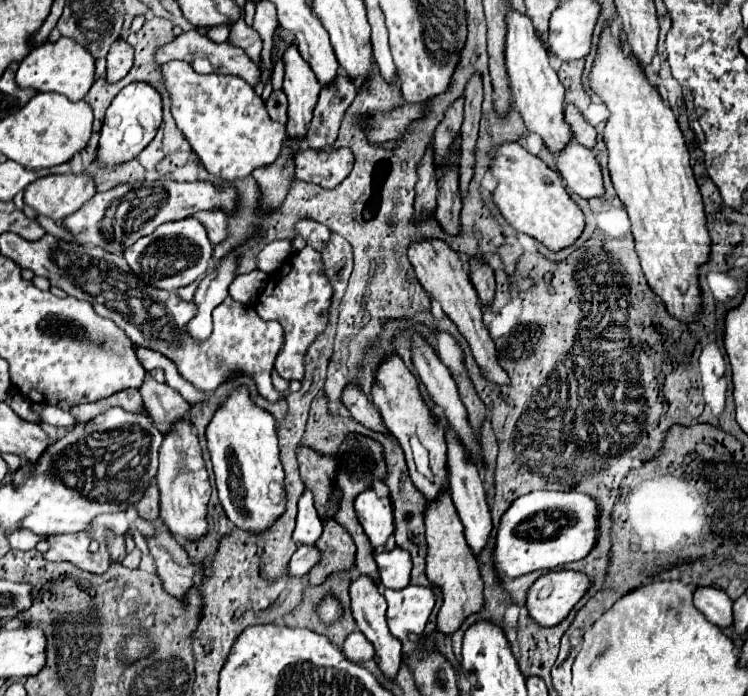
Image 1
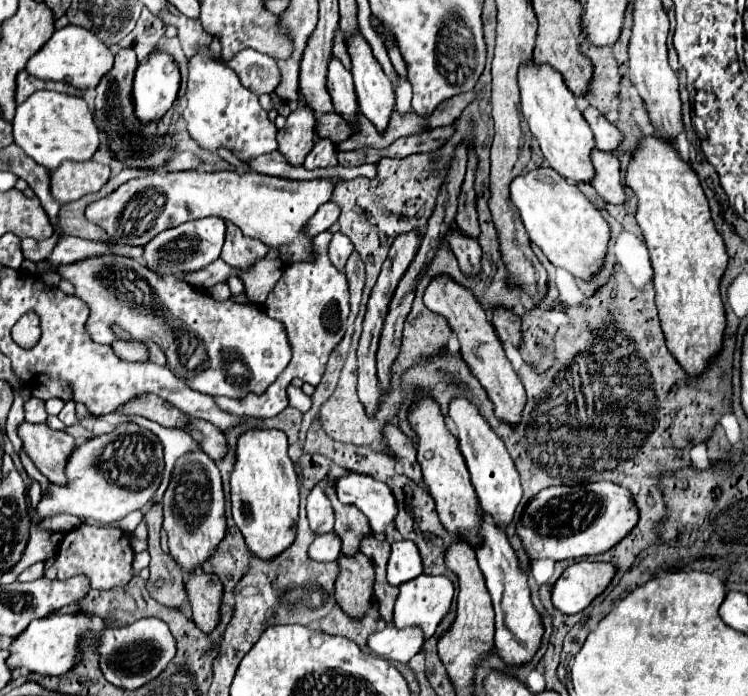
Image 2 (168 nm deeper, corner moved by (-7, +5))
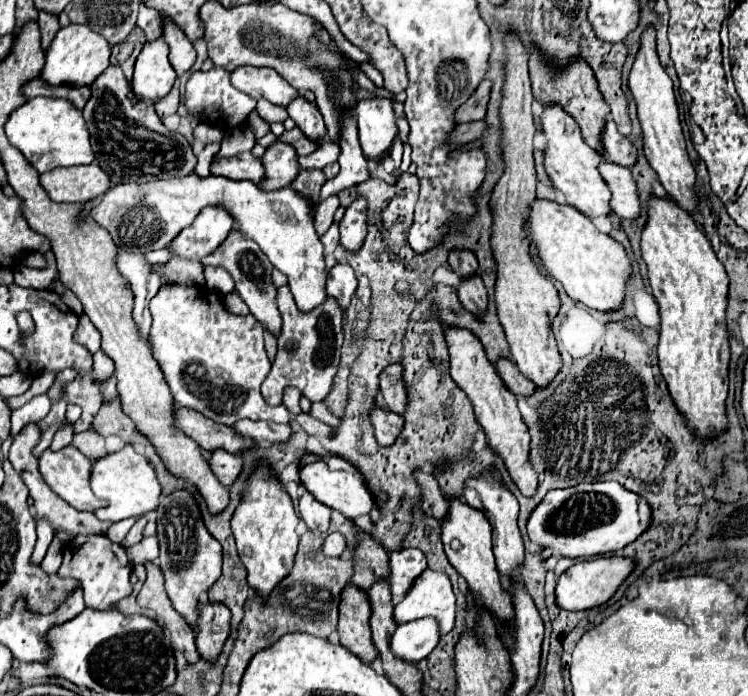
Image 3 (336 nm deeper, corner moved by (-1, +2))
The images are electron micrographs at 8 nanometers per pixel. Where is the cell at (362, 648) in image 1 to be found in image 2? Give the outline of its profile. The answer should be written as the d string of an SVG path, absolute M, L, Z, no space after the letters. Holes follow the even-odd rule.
M387 625L385 629L369 637L369 647L373 653L399 663L407 663L413 655L417 655L423 643L425 637L419 627L395 629L395 625Z

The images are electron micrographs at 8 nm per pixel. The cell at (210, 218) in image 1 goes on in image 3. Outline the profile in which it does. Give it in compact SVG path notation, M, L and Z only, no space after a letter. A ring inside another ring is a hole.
M231 230L231 234L227 236L227 240L213 254L205 256L201 262L205 266L221 266L221 268L225 268L233 276L235 290L241 294L241 298L249 306L251 314L261 324L265 324L273 334L277 334L281 330L281 316L279 316L277 304L275 304L277 288L271 282L271 270L273 270L273 266L269 264L269 258L261 252L261 248L257 248L257 244L253 240L245 240L239 234L239 230Z

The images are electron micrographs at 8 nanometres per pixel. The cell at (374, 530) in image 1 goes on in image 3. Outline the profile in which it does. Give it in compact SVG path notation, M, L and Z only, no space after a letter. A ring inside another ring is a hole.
M311 460L311 462L303 462L299 468L299 478L303 482L303 486L323 504L327 504L329 508L339 510L343 516L347 516L349 520L355 520L359 516L369 516L375 510L375 496L369 492L369 488L365 486L365 482L361 478L355 478L349 472L333 472L329 470L329 466L325 464L325 460Z

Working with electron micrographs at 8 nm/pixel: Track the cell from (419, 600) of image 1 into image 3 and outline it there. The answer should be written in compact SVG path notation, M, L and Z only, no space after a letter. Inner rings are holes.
M425 570L421 576L417 576L405 598L395 604L393 610L397 624L425 616L433 616L437 620L441 634L451 632L455 622L455 594L451 590L449 576L443 572Z

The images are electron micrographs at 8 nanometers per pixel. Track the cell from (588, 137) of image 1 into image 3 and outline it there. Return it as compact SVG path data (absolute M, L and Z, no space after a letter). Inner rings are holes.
M611 118L605 120L605 128L601 132L601 144L603 144L603 160L609 160L613 164L621 166L633 166L637 160L637 150L635 146L617 132L617 126Z

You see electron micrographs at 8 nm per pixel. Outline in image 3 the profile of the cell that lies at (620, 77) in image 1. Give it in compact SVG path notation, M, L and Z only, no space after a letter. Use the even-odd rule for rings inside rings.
M649 196L647 222L641 232L641 256L647 264L649 282L659 304L661 330L659 330L659 368L669 386L671 398L681 414L685 414L687 424L699 436L715 436L715 432L725 430L725 398L729 388L727 368L729 368L729 332L725 326L727 308L727 272L711 248L705 232L699 230L693 214L683 210L669 196L659 198Z

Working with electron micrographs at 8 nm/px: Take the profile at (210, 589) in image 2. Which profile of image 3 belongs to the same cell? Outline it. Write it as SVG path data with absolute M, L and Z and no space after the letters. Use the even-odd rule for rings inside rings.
M205 602L199 606L201 608L199 608L195 644L205 660L215 660L223 648L223 642L229 636L231 612L221 602Z

